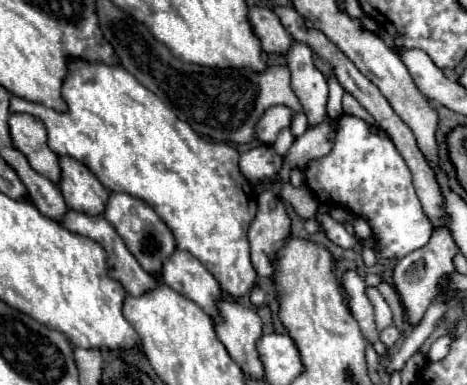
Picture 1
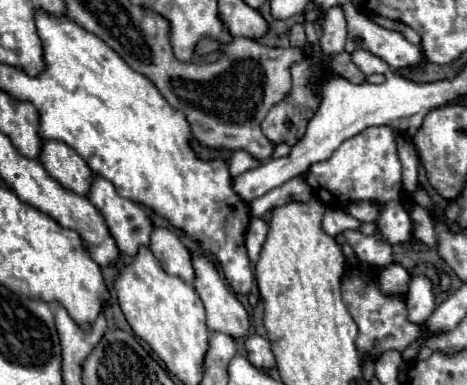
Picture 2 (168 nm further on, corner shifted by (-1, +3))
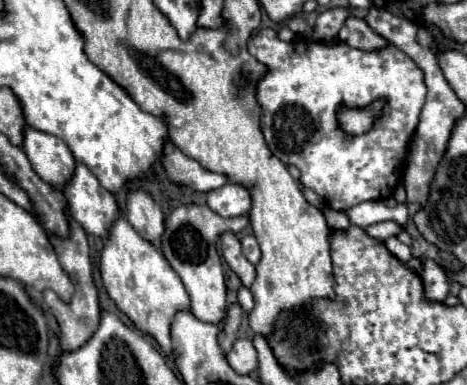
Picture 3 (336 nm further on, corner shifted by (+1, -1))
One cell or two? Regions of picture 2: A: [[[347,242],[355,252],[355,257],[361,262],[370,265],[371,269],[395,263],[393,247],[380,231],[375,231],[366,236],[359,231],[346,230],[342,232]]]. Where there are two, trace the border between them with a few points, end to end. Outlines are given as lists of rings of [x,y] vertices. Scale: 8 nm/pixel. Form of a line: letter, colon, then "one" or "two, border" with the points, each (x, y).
A: one

